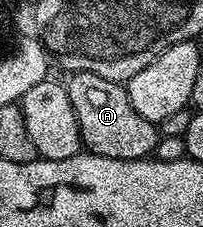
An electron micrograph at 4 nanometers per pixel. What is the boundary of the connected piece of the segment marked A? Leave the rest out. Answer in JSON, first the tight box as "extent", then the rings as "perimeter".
{"extent":[68,73,158,161],"perimeter":[[[75,73],[68,79],[71,107],[75,109],[75,119],[79,119],[81,144],[88,152],[107,159],[144,161],[156,150],[158,126],[131,107],[128,88],[122,82],[90,73]]]}

